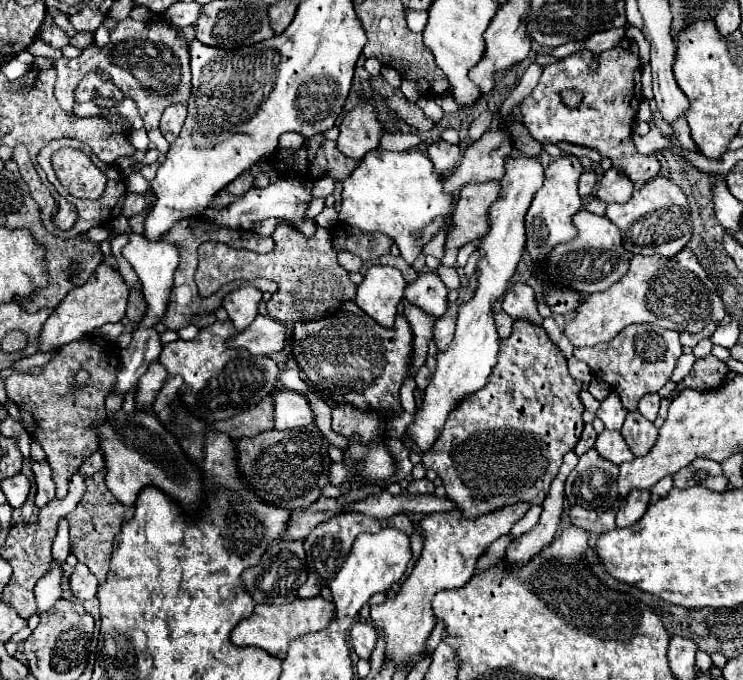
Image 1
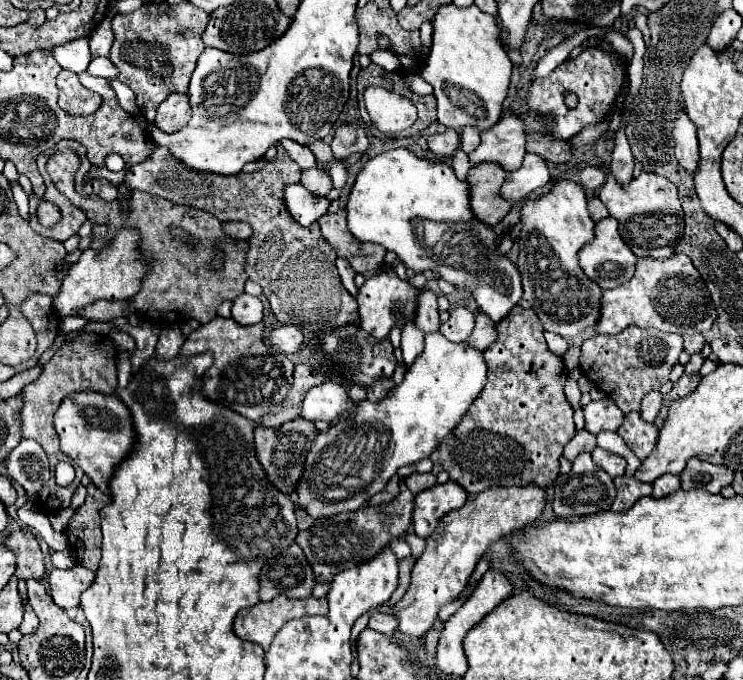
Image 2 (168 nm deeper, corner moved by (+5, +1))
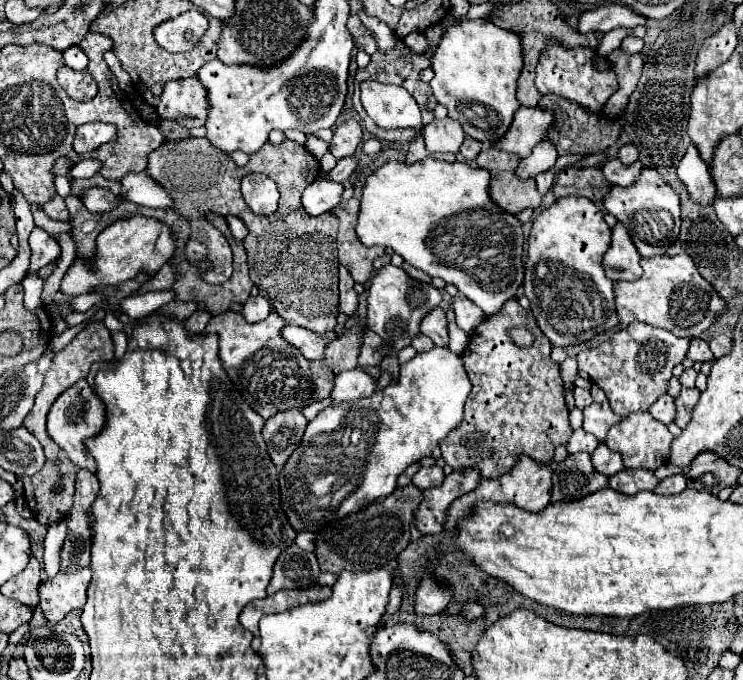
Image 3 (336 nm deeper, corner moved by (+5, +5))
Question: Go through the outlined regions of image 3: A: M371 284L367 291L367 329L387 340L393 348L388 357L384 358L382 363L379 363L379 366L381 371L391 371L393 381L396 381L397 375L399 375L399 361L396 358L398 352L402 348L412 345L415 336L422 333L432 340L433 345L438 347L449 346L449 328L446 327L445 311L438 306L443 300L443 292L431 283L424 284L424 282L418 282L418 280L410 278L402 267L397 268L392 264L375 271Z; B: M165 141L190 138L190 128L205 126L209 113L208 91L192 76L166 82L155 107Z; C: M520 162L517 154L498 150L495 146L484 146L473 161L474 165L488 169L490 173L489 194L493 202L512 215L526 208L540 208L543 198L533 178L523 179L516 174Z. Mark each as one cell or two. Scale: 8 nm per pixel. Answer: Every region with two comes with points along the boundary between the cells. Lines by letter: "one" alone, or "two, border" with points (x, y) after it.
A: two, border (438, 307), (434, 307), (421, 320), (419, 326), (421, 332)
B: two, border (160, 119), (168, 118), (174, 120), (188, 129)
C: one

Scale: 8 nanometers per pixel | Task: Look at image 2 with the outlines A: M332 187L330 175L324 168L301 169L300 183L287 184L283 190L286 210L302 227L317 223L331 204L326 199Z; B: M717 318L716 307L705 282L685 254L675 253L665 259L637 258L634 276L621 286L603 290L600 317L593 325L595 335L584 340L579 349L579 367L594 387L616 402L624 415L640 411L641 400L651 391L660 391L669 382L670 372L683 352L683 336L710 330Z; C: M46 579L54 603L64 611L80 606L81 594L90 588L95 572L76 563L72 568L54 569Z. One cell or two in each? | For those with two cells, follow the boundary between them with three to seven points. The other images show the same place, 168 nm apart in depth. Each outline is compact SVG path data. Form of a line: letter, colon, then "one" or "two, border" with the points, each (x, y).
A: two, border (300, 183), (312, 193), (325, 197)
B: two, border (595, 333), (618, 333), (624, 327), (634, 324), (678, 333), (682, 337)
C: one

